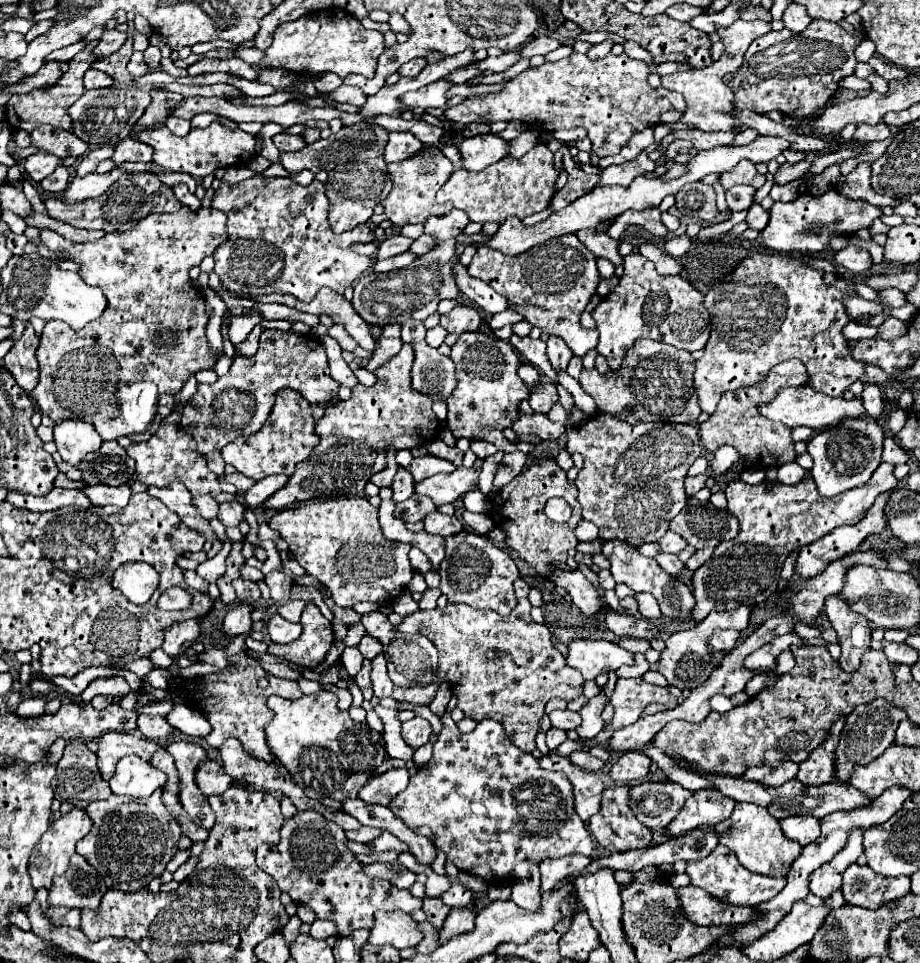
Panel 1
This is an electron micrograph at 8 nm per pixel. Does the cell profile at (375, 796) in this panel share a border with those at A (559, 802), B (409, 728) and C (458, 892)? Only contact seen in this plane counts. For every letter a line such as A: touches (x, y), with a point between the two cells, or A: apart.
A: touches (400, 791)
B: apart
C: apart

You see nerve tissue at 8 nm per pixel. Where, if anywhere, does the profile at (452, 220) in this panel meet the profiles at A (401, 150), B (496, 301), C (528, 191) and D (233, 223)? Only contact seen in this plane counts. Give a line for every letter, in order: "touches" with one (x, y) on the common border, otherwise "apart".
A: apart
B: touches (452, 275)
C: touches (464, 212)
D: touches (359, 278)

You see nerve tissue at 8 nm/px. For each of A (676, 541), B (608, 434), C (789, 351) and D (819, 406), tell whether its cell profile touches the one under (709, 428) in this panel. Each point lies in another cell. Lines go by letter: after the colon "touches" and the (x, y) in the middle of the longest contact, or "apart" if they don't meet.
A: apart
B: touches (699, 438)
C: touches (765, 377)
D: touches (769, 401)

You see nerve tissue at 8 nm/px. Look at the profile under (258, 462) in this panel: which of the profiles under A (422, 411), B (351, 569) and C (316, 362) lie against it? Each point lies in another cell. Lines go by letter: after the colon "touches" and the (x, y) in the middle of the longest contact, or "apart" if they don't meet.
A: touches (311, 450)
B: apart
C: touches (252, 433)

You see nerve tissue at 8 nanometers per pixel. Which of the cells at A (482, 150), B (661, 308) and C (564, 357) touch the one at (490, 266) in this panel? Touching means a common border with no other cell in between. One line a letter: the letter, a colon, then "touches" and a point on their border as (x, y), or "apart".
A: apart
B: touches (599, 338)
C: touches (565, 342)

